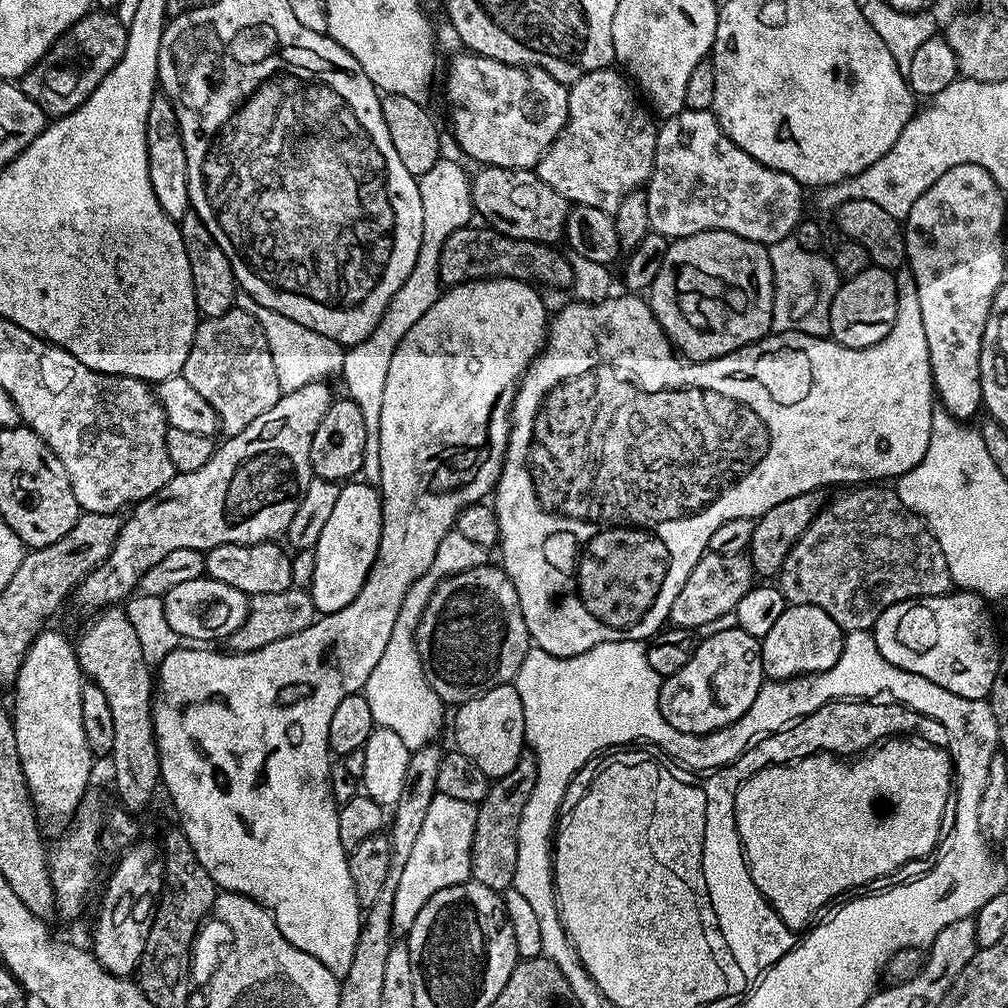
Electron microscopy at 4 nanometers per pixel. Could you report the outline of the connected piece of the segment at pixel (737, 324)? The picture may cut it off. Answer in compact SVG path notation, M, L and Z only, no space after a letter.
M699 232L669 243L662 270L658 270L658 278L654 278L650 289L650 303L673 349L685 361L713 360L769 335L775 282L768 251L765 245L733 232Z

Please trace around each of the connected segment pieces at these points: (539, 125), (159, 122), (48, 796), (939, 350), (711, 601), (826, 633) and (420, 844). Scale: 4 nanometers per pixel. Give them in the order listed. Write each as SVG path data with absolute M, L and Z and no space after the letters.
M467 50L461 53L461 56L453 58L448 77L444 80L444 96L448 99L448 116L452 119L452 132L456 135L457 146L470 159L477 160L480 166L535 169L566 126L569 85L558 83L541 68L498 62Z
M157 94L150 102L150 114L146 114L146 154L148 155L148 169L150 170L150 186L154 186L154 198L158 198L158 206L170 219L179 222L191 209L190 186L188 185L188 171L186 170L186 150L180 137L178 114L174 114L174 106L168 97Z
M40 631L34 638L26 658L16 675L14 691L16 705L11 705L10 715L14 726L14 738L18 738L18 754L22 770L26 774L28 789L37 813L45 821L75 817L80 803L89 795L88 783L92 780L94 757L86 746L86 734L82 727L82 686L86 683L80 670L73 641L60 632Z
M959 164L946 170L914 202L902 224L906 264L914 274L918 302L922 305L922 326L926 326L932 386L939 407L965 422L971 421L971 416L982 408L982 334L994 294L1006 280L1004 248L1000 245L1004 196L982 166Z
M707 551L703 558L690 570L690 578L686 578L686 586L678 590L678 598L674 598L674 606L670 606L669 621L675 627L697 630L720 620L723 616L731 617L736 611L738 602L754 587L752 561L747 555L718 554Z
M793 604L785 607L782 618L778 618L778 622L774 622L770 634L766 634L760 640L765 677L768 680L792 680L795 676L809 676L812 672L830 670L830 666L834 666L834 662L838 662L838 658L842 654L845 635L844 629L838 626L838 622L834 622L834 618L830 618L830 614L826 614L826 610L822 610L818 606Z
M439 794L434 798L434 802L430 802L430 811L426 813L422 831L418 833L414 850L406 861L406 867L402 870L402 878L398 878L398 890L394 898L394 914L392 915L392 923L397 929L408 929L414 922L418 910L422 910L422 906L426 906L426 902L430 902L430 898L434 898L438 890L446 890L446 886L454 886L461 884L463 880L472 879L472 843L474 842L476 809L475 804Z

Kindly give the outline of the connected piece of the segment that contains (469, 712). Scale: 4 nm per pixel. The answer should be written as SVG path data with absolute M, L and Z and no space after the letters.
M515 683L494 686L455 709L456 717L451 717L452 736L456 739L455 751L466 754L482 769L489 781L502 778L514 770L518 758L526 751L524 742L524 719L522 718L522 698L518 698Z

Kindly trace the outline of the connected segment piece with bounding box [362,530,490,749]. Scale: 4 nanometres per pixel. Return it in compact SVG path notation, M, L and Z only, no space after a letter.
M450 530L446 538L438 542L438 552L432 556L428 569L417 578L406 590L400 603L398 618L390 630L390 640L386 642L386 650L382 650L382 658L378 658L378 666L370 670L368 681L362 686L362 694L366 702L370 702L370 714L373 725L394 730L403 745L408 749L421 748L437 739L440 727L445 727L444 711L446 705L434 694L430 682L426 682L420 655L416 649L416 627L426 610L426 602L430 602L430 594L447 576L455 572L465 572L467 568L483 568L489 563L489 549L478 546L478 542L470 542L461 532Z

